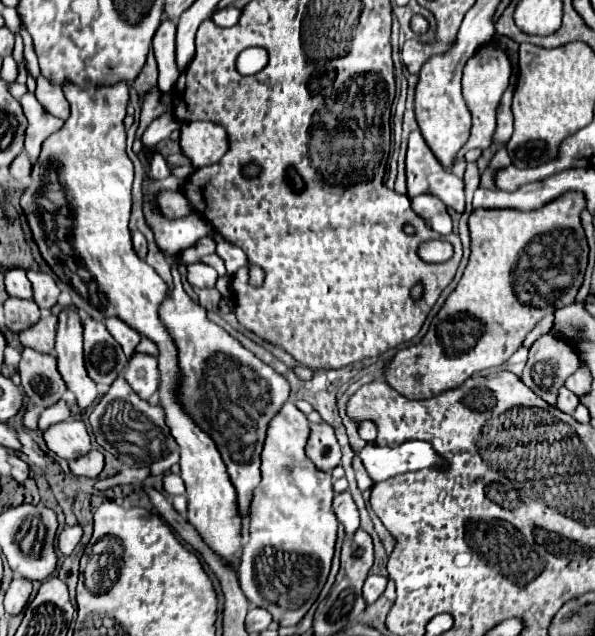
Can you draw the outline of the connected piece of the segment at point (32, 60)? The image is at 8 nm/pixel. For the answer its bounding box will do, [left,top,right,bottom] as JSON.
[22,27,40,79]

